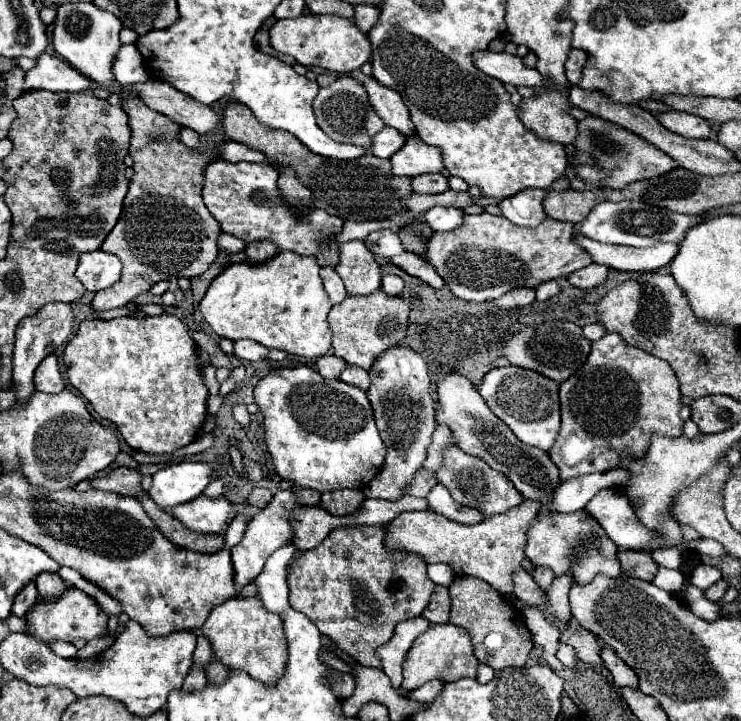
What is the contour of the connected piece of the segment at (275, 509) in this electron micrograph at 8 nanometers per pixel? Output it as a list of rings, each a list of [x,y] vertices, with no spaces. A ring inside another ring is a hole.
[[[279,490],[273,500],[267,504],[267,508],[263,512],[259,512],[247,526],[243,540],[231,550],[231,560],[233,560],[233,570],[235,570],[235,590],[241,592],[241,588],[249,582],[253,582],[253,578],[257,578],[257,574],[263,570],[267,558],[281,548],[283,544],[291,542],[293,538],[293,530],[289,526],[289,520],[285,518],[285,514],[293,508],[299,508],[299,504],[293,498],[291,490]]]

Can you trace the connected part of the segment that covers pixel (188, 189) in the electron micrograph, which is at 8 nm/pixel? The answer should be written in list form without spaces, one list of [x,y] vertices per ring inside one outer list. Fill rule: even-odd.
[[[129,86],[123,92],[123,110],[129,116],[129,126],[131,126],[131,146],[129,154],[133,158],[133,170],[135,176],[129,184],[129,192],[123,202],[123,214],[111,234],[105,238],[101,250],[113,252],[121,262],[123,262],[123,274],[121,280],[101,292],[95,294],[91,308],[95,312],[105,312],[117,306],[129,304],[135,296],[147,292],[153,284],[159,280],[169,280],[169,278],[193,278],[203,274],[213,260],[217,258],[217,236],[221,234],[219,222],[209,214],[207,206],[203,204],[201,198],[201,188],[203,188],[203,176],[205,168],[209,162],[219,160],[219,144],[213,146],[203,146],[203,148],[189,148],[179,142],[179,132],[181,126],[173,122],[169,116],[151,110]]]

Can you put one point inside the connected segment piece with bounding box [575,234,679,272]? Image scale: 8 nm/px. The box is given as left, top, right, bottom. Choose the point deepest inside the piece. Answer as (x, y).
(626, 258)

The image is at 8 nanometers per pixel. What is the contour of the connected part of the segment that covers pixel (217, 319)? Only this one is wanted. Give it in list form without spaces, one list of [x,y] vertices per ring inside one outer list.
[[[277,254],[265,266],[233,264],[223,270],[209,286],[199,304],[203,318],[213,332],[229,340],[255,340],[265,348],[279,348],[295,356],[315,358],[331,350],[331,330],[327,314],[331,302],[325,294],[317,260],[297,254]]]

